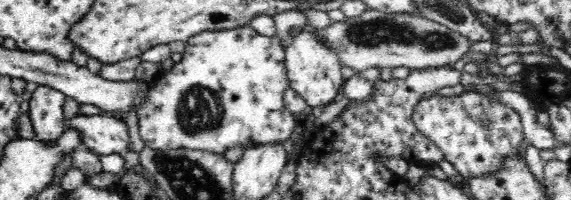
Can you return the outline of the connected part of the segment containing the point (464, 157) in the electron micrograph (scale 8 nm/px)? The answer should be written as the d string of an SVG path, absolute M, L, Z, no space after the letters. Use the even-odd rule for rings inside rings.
M464 91L462 95L434 95L420 99L412 109L411 119L424 137L437 143L447 161L455 165L462 177L476 177L497 164L500 155L523 147L524 137L518 112L502 104L491 103L478 94ZM487 110L491 116L491 131L480 126L480 113ZM490 132L490 135L488 133Z

